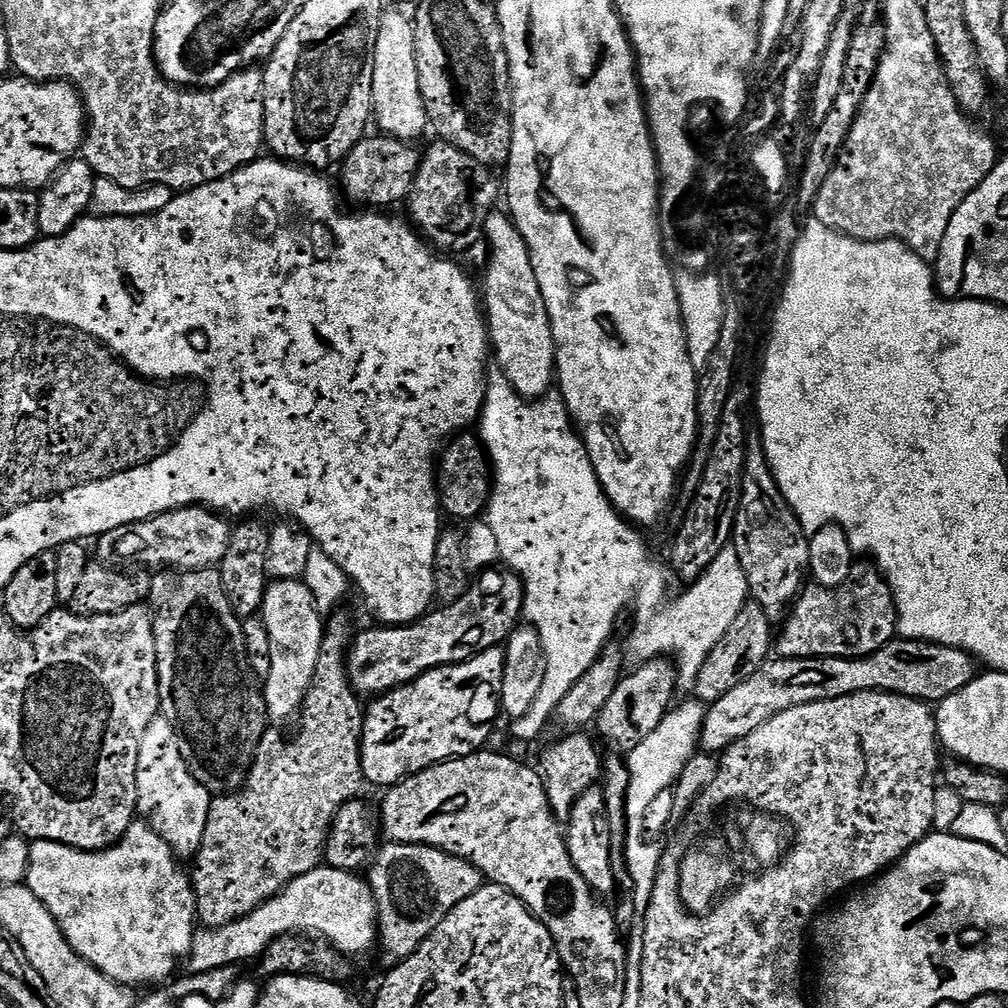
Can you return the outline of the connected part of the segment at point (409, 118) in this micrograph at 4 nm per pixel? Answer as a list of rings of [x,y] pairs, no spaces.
[[[385,11],[380,20],[378,40],[375,42],[374,82],[372,83],[372,106],[375,123],[378,122],[379,131],[397,140],[414,142],[424,132],[427,133],[429,123],[425,112],[425,102],[418,86],[418,66],[416,54],[416,29],[413,21],[400,12]]]

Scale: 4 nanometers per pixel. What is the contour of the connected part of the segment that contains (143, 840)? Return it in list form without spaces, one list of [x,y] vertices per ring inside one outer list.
[[[133,822],[130,830],[115,844],[113,848],[104,848],[101,852],[83,852],[77,848],[71,848],[58,842],[49,840],[38,840],[31,845],[30,866],[28,867],[28,878],[26,886],[32,891],[40,901],[50,910],[50,914],[58,922],[64,932],[64,937],[68,939],[72,948],[83,960],[90,962],[106,978],[110,978],[115,984],[125,986],[137,986],[136,984],[163,985],[173,979],[172,971],[176,968],[176,963],[183,961],[192,954],[192,940],[198,931],[198,917],[196,914],[196,892],[192,889],[192,877],[187,871],[183,872],[181,861],[172,852],[172,847],[160,837],[151,824],[147,822]]]

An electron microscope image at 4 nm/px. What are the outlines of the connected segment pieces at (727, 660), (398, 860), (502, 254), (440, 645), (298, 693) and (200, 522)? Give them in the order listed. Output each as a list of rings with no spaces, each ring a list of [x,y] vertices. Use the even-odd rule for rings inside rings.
[[[748,601],[738,617],[734,618],[733,625],[706,658],[696,679],[695,699],[705,706],[713,704],[730,690],[734,690],[735,686],[748,680],[750,674],[756,673],[761,665],[767,663],[774,644],[774,634],[773,631],[770,632],[770,628],[772,621],[766,618],[762,608],[755,601]]]
[[[385,843],[377,851],[370,867],[366,872],[368,885],[376,899],[376,915],[378,917],[378,944],[388,956],[393,956],[393,961],[399,962],[422,946],[422,942],[437,926],[470,894],[474,894],[482,886],[482,877],[479,870],[462,858],[425,844],[394,844]]]
[[[494,210],[484,223],[483,239],[488,240],[488,269],[484,272],[484,288],[482,284],[482,307],[488,322],[490,346],[494,358],[500,362],[499,371],[510,382],[510,386],[529,402],[535,402],[541,396],[549,395],[551,386],[556,380],[556,343],[550,326],[550,318],[546,310],[546,302],[542,298],[542,290],[538,290],[538,277],[534,274],[534,266],[530,262],[530,250],[516,228],[511,215]]]
[[[493,566],[487,570],[481,571],[480,576],[471,581],[466,590],[466,594],[462,594],[462,598],[458,598],[458,602],[453,604],[445,604],[439,610],[429,611],[427,614],[420,617],[420,619],[413,622],[413,624],[401,624],[399,626],[375,626],[376,628],[368,628],[364,633],[357,635],[352,641],[352,646],[348,650],[348,677],[352,683],[352,689],[364,698],[375,698],[383,696],[386,692],[393,692],[395,688],[401,688],[403,684],[409,684],[412,680],[417,680],[422,674],[426,674],[430,670],[440,668],[444,664],[461,664],[470,658],[474,658],[478,654],[482,654],[491,648],[501,647],[507,641],[509,634],[521,623],[522,613],[524,610],[524,581],[511,570],[503,570],[499,572],[499,567]]]
[[[273,579],[264,590],[262,619],[270,634],[270,674],[262,680],[268,719],[293,719],[310,690],[326,624],[303,579]]]
[[[203,506],[176,508],[160,516],[151,516],[141,524],[124,524],[118,530],[99,537],[98,544],[104,552],[116,544],[116,552],[124,560],[137,560],[148,570],[183,570],[193,572],[199,568],[217,567],[232,544],[233,525],[223,515]]]

